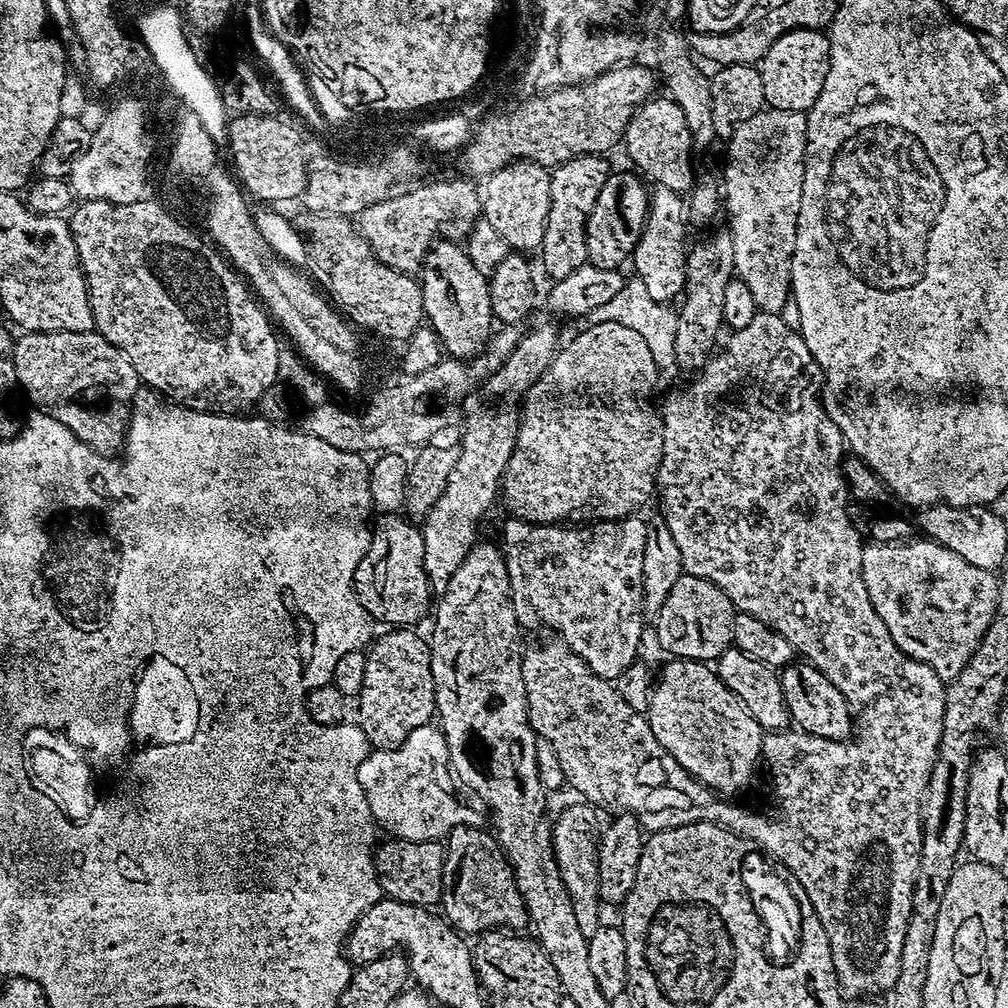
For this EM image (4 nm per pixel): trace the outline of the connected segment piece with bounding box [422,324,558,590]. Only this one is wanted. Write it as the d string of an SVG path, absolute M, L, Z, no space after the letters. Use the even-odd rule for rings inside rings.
M536 324L523 333L516 348L500 368L480 384L479 394L496 397L482 401L476 412L465 418L464 437L458 443L457 462L450 471L446 488L433 508L422 517L424 570L433 589L442 590L448 585L454 570L458 570L466 554L478 542L476 531L480 528L480 519L487 514L488 507L495 500L497 503L504 471L516 445L522 401L534 382L538 382L540 375L552 365L552 357L557 351L555 326Z

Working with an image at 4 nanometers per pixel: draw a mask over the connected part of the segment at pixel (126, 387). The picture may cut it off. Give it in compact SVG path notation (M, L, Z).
M24 332L17 335L14 374L19 391L28 395L32 408L62 422L62 426L86 442L86 446L96 452L112 454L123 445L132 400L141 391L142 381L126 354L106 342L100 332Z

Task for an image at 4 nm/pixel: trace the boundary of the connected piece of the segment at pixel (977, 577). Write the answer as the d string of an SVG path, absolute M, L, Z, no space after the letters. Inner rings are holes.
M927 538L901 543L865 543L862 578L878 618L890 630L890 638L910 658L934 669L945 682L956 679L966 662L970 662L1000 601L996 572L978 570L966 558L958 558L954 550L946 550Z

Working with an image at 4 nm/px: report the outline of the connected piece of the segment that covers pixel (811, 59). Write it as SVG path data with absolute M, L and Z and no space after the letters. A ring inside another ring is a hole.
M795 28L776 39L774 46L764 52L758 67L768 108L807 113L814 106L818 94L822 94L822 86L826 86L826 74L830 70L830 42L823 31Z

